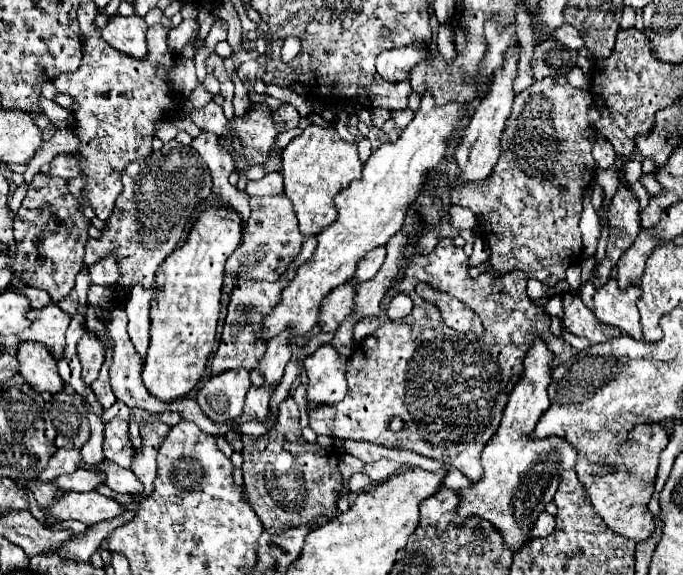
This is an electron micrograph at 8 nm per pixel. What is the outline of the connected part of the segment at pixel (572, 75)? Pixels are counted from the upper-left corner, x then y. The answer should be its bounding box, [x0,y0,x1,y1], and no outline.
[567,67,587,89]

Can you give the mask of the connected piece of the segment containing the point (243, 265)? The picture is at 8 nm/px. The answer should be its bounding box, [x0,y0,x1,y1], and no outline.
[225,193,303,281]

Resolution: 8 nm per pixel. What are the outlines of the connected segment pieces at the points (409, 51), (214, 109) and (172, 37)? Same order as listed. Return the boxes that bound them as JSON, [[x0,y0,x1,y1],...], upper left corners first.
[[377,45,427,81],[189,103,227,135],[168,19,198,54]]

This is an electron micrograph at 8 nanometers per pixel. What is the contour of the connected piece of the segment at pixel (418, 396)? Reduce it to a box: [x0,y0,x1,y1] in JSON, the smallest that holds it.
[309,239,575,481]

